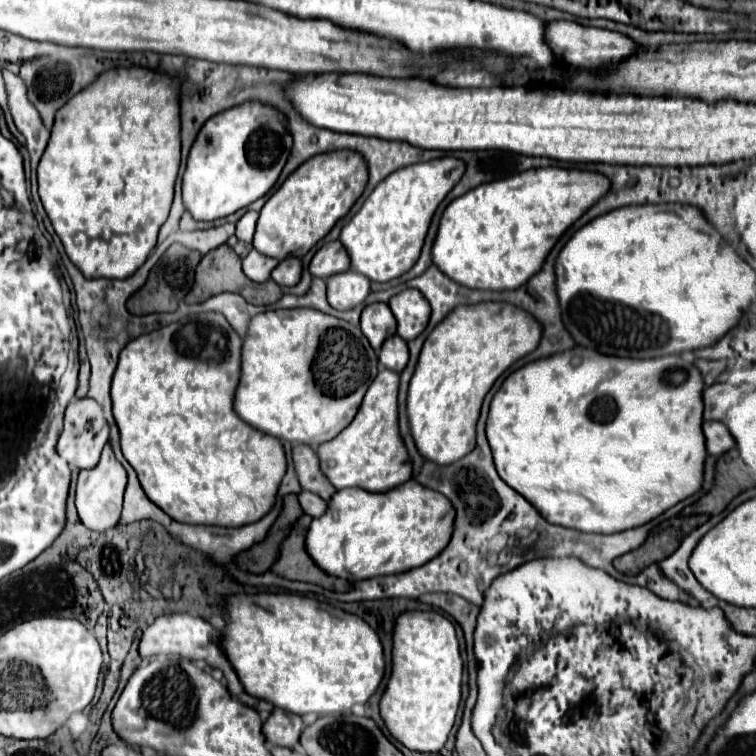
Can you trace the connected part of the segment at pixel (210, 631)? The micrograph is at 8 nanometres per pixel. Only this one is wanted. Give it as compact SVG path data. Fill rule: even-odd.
M164 614L164 616L158 616L142 634L140 638L140 646L138 646L138 654L142 658L148 658L148 656L154 656L154 654L178 654L182 658L188 658L188 660L204 660L208 662L212 668L220 668L226 682L228 682L228 690L232 692L232 696L236 696L242 704L248 704L248 706L256 706L258 704L258 698L246 694L246 690L242 688L236 672L232 670L230 662L226 660L224 652L220 650L218 646L220 642L220 632L216 628L212 628L206 620L198 618L198 616L192 616L192 614Z

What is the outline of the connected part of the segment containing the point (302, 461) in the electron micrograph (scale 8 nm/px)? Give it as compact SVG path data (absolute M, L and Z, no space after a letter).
M304 444L294 446L292 458L294 458L298 480L304 490L310 490L324 500L330 500L336 494L336 488L332 488L330 480L320 472L320 460L310 446Z

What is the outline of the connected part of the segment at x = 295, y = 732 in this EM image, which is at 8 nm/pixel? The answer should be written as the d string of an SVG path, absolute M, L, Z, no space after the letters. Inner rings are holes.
M274 708L272 714L268 716L268 720L264 722L262 732L268 742L272 742L276 746L294 748L298 744L302 728L304 728L304 724L302 724L300 716Z

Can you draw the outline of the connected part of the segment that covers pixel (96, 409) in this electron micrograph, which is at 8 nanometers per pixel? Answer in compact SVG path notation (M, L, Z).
M74 398L68 408L66 408L66 416L64 416L64 430L60 434L58 440L58 454L76 468L94 468L100 460L100 452L104 448L104 444L108 442L108 424L102 416L102 408L100 404L96 404L96 400L92 398Z

